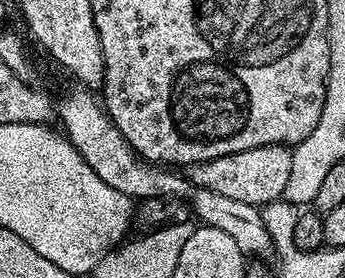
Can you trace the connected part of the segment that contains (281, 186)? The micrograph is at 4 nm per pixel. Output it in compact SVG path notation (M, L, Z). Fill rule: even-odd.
M273 143L267 147L244 149L240 153L228 153L224 157L192 163L185 168L185 178L195 188L220 193L231 200L244 201L247 205L263 208L267 203L281 200L286 194L288 177L292 173L293 150L289 146Z

